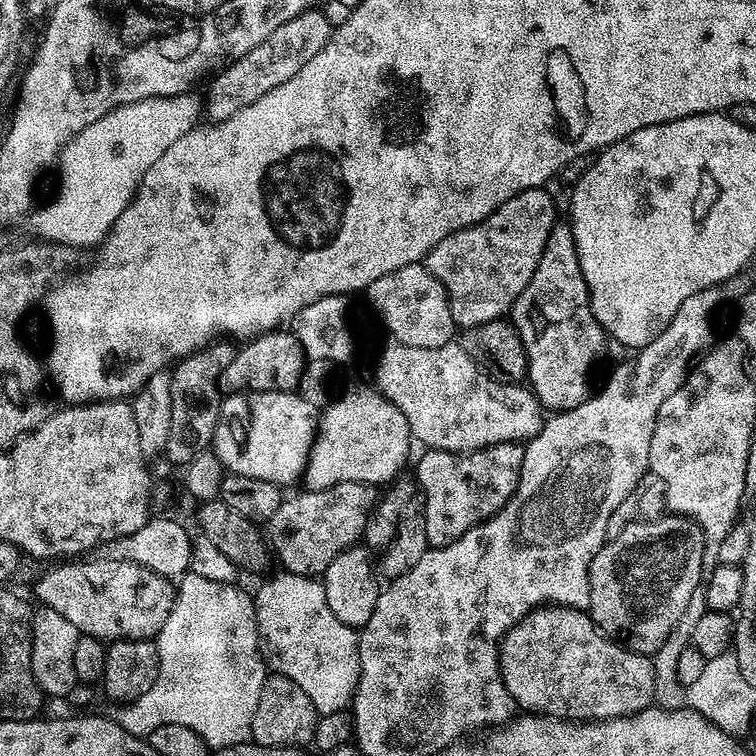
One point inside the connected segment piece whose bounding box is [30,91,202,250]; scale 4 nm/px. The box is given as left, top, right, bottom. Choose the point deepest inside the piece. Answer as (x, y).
(101, 168)

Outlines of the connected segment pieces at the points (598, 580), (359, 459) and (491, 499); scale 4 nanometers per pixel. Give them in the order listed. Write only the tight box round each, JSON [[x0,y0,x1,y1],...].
[[587,514,705,654],[303,386,414,492],[414,442,524,548]]

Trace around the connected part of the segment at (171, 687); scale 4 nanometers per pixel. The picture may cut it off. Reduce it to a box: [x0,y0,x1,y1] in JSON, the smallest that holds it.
[114,570,266,749]

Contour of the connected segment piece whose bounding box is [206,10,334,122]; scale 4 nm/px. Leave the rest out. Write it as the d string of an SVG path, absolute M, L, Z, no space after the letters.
M309 10L290 18L270 38L266 38L254 50L250 50L240 60L231 61L227 66L219 69L211 77L212 85L208 88L208 100L206 96L206 116L209 121L215 122L230 118L242 106L250 106L262 94L274 90L274 86L282 86L282 82L288 82L326 46L334 31L334 24L331 24L320 10Z

